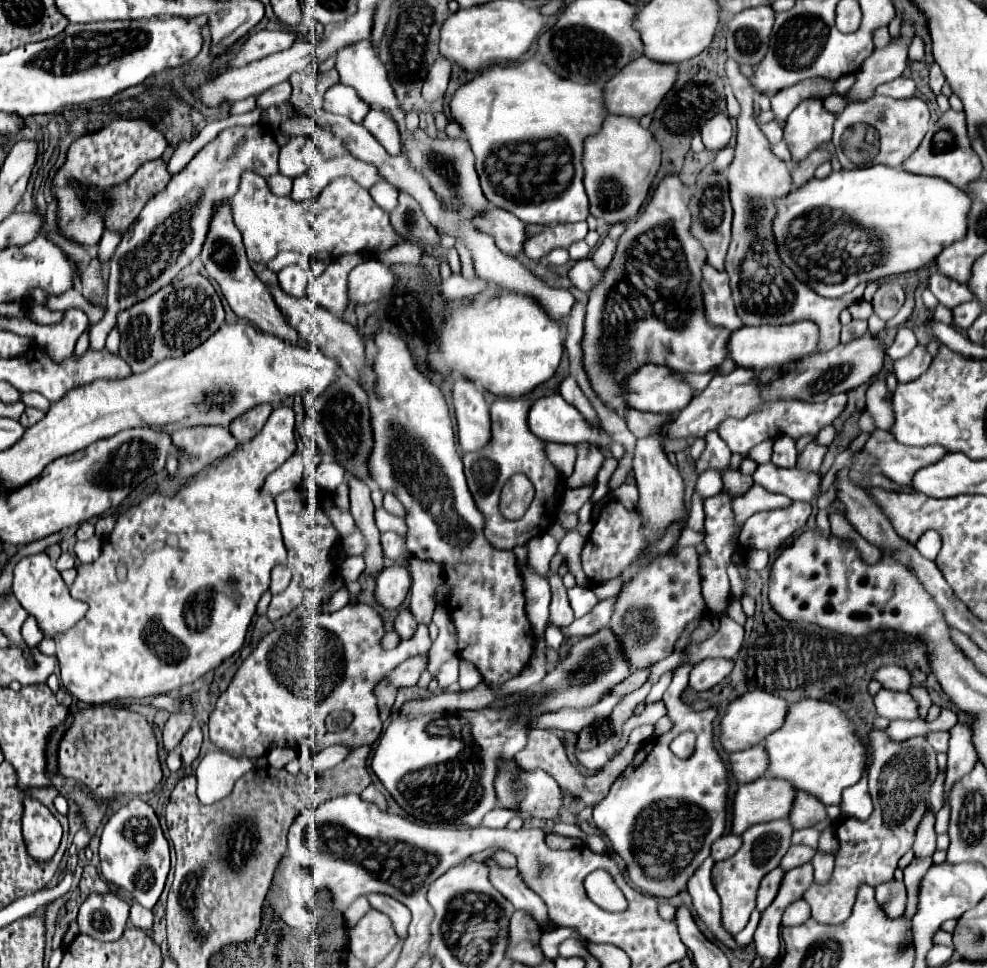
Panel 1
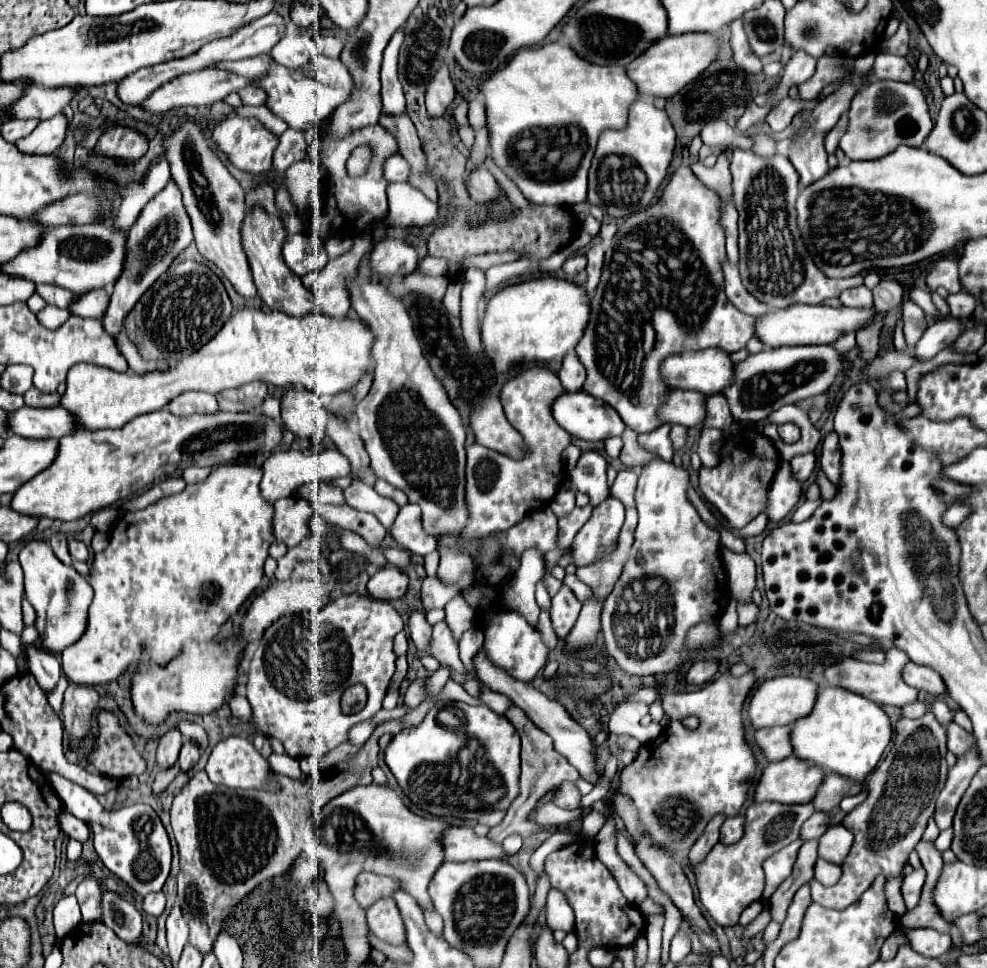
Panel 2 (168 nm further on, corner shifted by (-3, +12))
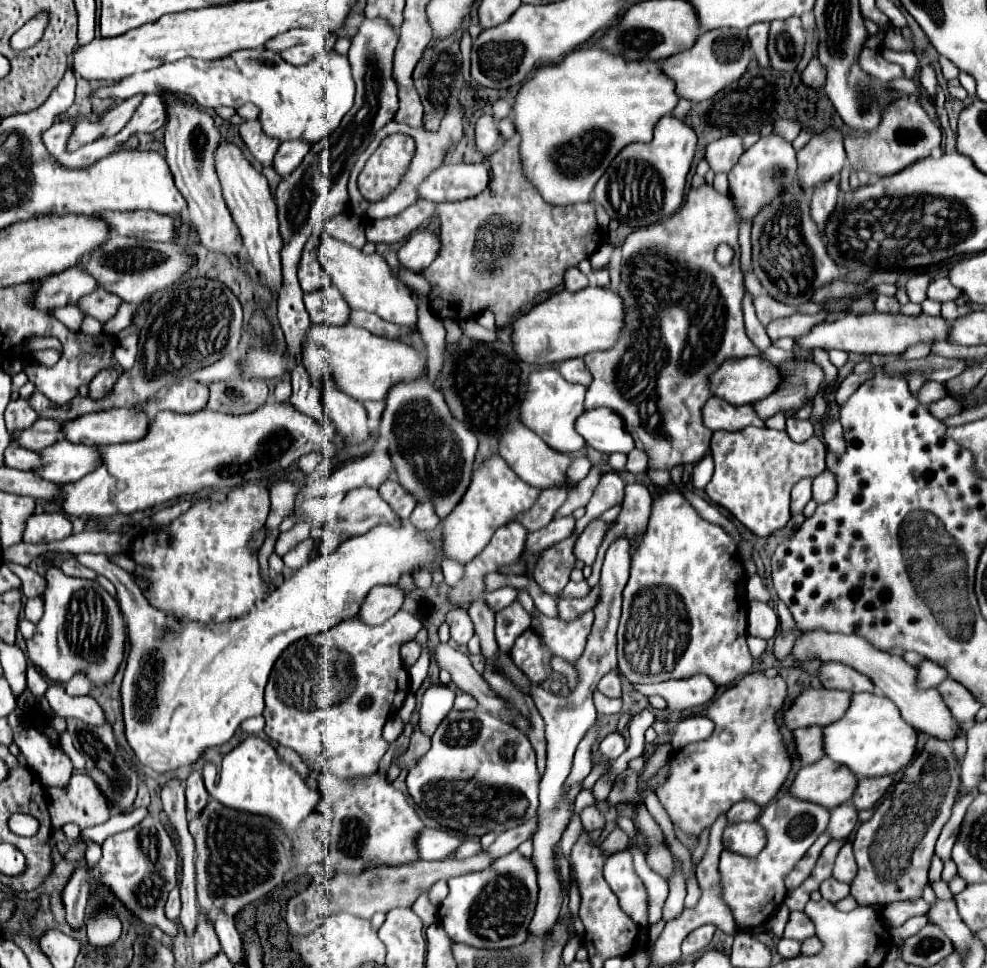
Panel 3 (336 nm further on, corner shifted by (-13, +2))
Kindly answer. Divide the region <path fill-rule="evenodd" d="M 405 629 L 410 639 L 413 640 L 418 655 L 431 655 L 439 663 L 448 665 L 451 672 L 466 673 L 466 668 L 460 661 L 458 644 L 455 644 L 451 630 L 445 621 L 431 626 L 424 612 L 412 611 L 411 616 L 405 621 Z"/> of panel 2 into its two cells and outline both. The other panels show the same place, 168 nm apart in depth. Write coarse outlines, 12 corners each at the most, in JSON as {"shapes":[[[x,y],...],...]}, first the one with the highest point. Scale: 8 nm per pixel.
{"shapes":[[[412,611],[405,629],[418,655],[430,645],[432,626]],[[445,621],[432,626],[421,656],[435,657],[451,672],[466,673],[458,644]]]}

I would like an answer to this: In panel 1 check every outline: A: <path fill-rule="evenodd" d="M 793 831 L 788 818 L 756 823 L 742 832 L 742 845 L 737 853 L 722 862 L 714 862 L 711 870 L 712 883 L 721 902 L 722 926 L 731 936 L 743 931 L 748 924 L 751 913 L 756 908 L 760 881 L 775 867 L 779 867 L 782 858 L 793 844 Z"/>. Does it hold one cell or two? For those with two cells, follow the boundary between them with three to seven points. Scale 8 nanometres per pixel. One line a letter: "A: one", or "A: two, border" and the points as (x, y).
A: one

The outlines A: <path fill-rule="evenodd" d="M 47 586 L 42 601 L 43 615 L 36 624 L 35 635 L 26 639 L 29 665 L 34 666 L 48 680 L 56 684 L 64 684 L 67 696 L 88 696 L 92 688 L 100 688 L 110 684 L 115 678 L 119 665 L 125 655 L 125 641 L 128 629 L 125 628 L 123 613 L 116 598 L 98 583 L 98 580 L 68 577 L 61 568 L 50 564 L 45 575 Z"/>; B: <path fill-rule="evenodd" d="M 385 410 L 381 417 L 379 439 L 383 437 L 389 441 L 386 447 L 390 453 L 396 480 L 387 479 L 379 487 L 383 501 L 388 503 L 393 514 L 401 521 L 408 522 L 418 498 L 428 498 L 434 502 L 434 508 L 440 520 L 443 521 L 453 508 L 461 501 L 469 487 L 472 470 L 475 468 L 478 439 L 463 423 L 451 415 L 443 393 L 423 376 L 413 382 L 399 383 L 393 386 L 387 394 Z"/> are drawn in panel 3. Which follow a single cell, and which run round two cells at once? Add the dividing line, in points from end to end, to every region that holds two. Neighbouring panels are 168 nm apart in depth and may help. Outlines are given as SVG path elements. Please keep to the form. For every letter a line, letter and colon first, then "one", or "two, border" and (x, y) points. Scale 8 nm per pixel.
A: two, border (64, 684), (73, 675), (82, 673), (92, 687)
B: two, border (396, 480), (406, 489), (416, 499)

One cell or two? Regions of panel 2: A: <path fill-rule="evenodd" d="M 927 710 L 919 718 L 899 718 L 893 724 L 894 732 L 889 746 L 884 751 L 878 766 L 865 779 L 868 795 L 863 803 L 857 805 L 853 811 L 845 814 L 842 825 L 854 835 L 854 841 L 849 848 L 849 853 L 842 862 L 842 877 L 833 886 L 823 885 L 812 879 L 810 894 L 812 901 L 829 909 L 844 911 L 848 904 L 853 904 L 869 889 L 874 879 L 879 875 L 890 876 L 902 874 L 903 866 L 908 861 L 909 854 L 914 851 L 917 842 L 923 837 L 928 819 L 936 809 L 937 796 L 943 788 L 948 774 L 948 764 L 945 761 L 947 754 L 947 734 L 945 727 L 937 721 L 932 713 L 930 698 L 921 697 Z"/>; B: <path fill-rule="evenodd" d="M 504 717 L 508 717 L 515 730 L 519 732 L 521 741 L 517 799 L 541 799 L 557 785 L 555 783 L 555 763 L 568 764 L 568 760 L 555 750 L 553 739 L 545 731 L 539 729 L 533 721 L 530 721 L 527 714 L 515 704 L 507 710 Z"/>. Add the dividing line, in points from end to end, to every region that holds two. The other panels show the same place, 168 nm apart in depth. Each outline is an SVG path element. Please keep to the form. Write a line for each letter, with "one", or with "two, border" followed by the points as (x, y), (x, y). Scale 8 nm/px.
A: one
B: one

